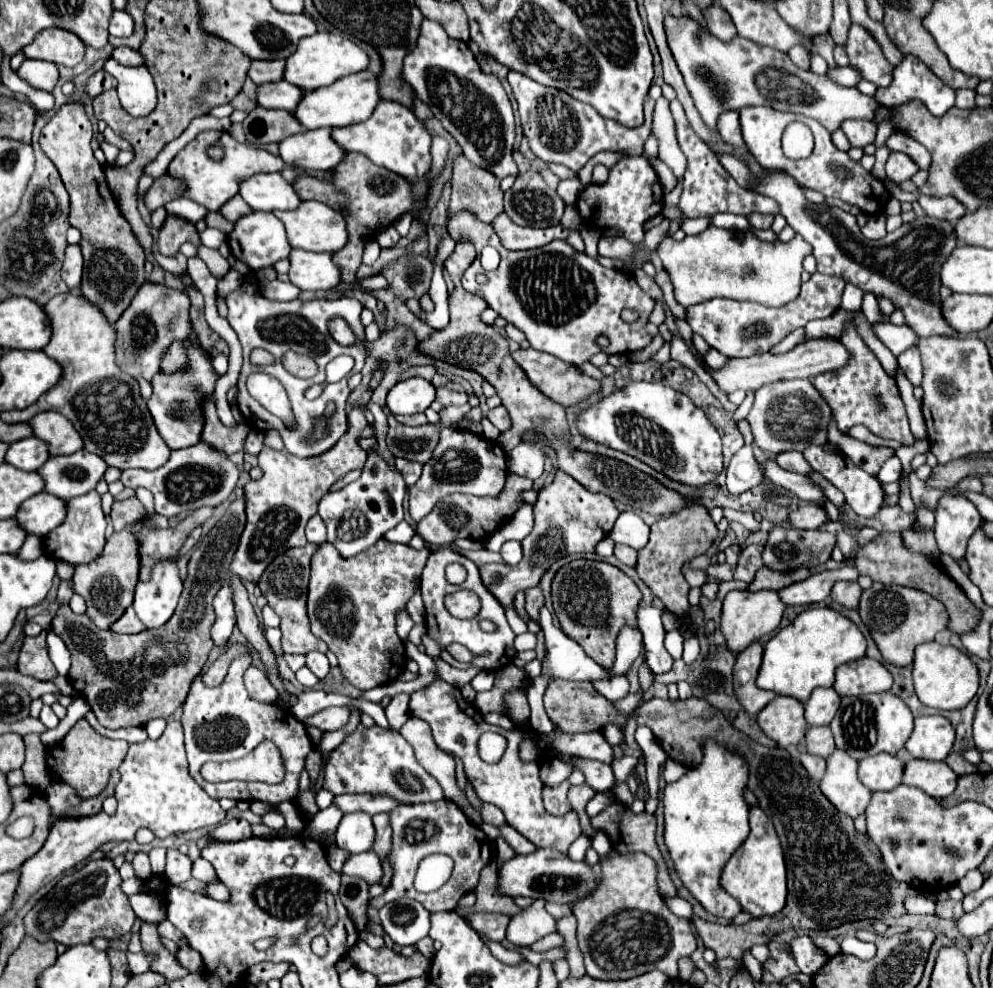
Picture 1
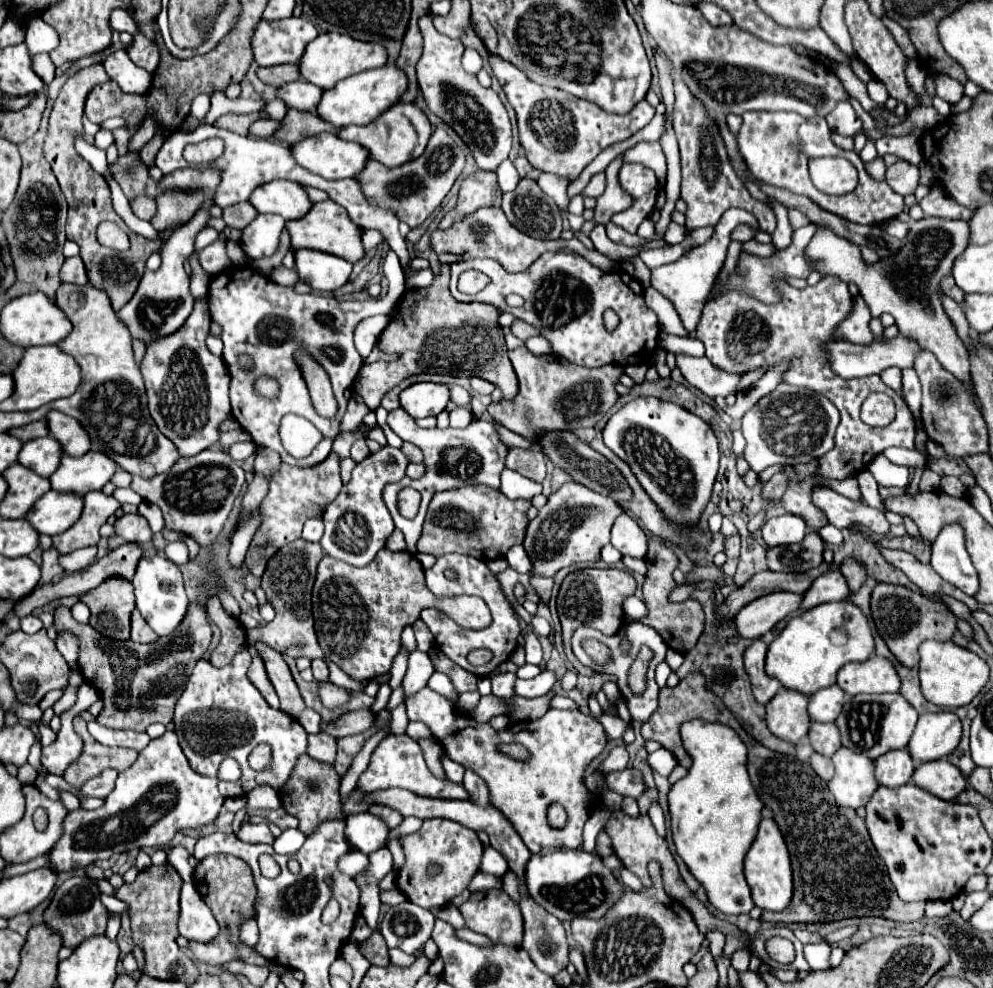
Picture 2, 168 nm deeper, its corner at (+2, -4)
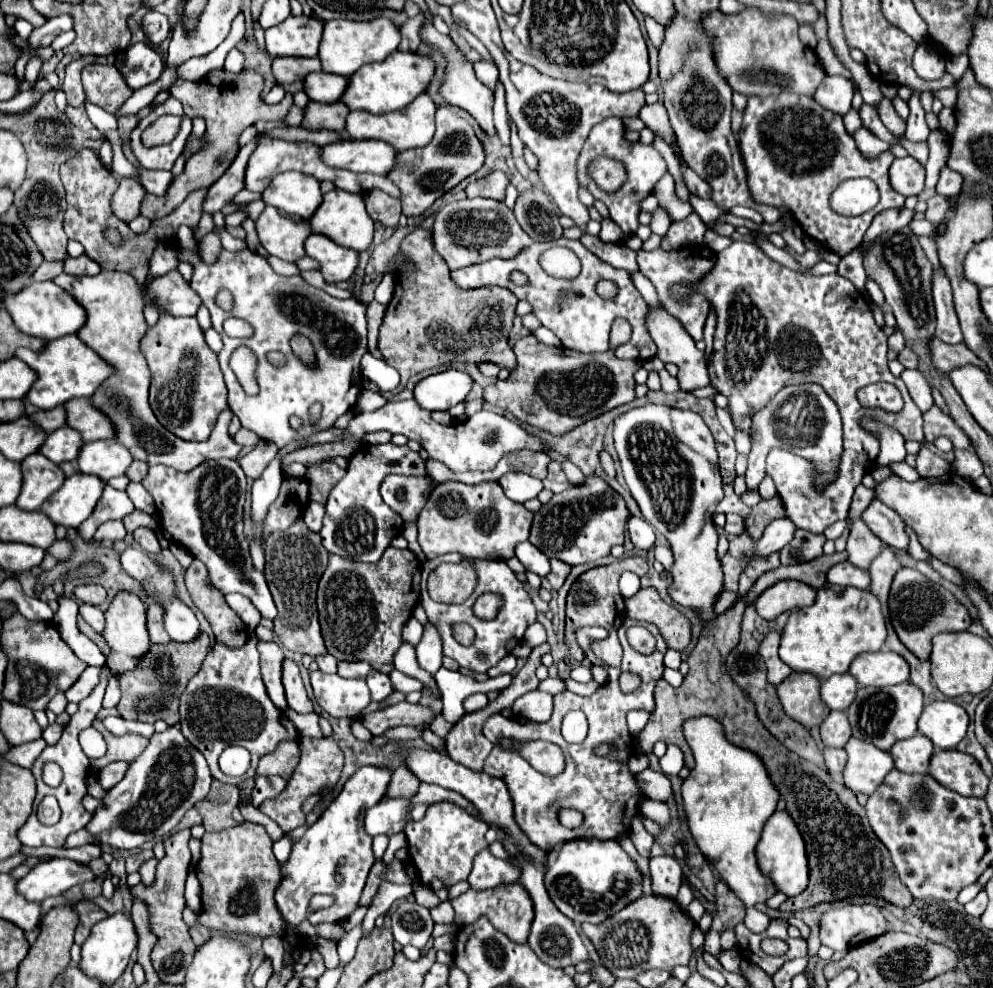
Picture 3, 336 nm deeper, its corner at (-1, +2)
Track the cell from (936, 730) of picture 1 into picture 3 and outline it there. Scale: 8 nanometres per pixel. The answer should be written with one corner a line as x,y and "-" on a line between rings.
952,700
932,702
924,708
918,720
918,732
930,738
938,750
956,748
956,744
966,736
966,728
968,714

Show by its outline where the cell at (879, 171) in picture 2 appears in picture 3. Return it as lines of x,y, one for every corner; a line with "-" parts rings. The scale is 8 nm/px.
860,128
856,134
854,134
854,140
856,140
856,146
858,150
868,158
868,160
874,160
878,158
882,152
886,152
890,148
890,144
884,144
884,140
876,138
870,130
866,128

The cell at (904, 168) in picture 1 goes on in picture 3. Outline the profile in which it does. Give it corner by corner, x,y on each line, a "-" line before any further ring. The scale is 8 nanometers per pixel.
912,156
896,158
890,166
890,184
902,196
918,196
924,190
924,166

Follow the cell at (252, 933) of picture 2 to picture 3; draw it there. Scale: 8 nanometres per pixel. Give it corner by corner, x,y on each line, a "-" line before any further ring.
266,936
262,940
262,950
272,960
274,972
282,972
282,966
284,966
284,962
282,962
282,956
284,956
282,938
278,938
278,936

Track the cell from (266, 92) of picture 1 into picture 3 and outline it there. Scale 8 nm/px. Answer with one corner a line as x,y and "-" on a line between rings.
312,72
304,78
304,92
310,100
334,104
340,100
348,84
346,76
326,74
326,72

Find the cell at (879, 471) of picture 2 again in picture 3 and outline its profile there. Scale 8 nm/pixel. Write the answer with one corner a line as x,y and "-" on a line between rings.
878,424
878,428
874,428
874,432
880,438
880,454
876,458
878,466
890,466
894,462
904,462
906,458
906,450
904,450
904,438
888,426

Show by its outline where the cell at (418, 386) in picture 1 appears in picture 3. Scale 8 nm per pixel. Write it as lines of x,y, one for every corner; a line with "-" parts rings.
446,370
420,380
414,388
414,400
424,410
448,410
466,398
472,378
460,370

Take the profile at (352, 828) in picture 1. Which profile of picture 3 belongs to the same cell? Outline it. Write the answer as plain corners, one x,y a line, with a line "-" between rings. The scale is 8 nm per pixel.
382,798
376,806
366,810
364,816
364,828
370,836
378,836
378,834
386,834
388,838
398,834
404,824
406,824
406,806
410,804
410,800
404,798

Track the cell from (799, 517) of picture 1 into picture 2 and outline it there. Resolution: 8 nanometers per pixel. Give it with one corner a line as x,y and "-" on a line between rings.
793,514
769,518
765,522
765,526
761,528
767,548
775,548
775,546
783,546
783,544
797,544
805,538
805,530
807,530
807,526
805,526
803,518
797,518

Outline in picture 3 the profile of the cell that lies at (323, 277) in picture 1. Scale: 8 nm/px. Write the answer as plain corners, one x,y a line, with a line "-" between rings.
310,234
306,254
320,264
320,272
328,284
348,280
358,266
358,252
342,248
322,234

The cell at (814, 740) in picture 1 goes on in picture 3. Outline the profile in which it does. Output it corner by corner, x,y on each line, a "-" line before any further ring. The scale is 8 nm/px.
830,712
828,718
820,724
820,738
824,746
838,746
844,748
844,744
850,740
850,724
846,718
846,712

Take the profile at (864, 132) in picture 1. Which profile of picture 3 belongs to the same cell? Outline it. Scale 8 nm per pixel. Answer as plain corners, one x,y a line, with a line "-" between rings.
828,76
816,90
814,100
820,106
828,108
830,112
836,112
838,116
846,116
848,110
852,108
852,96
854,96
854,88
850,80
842,76

